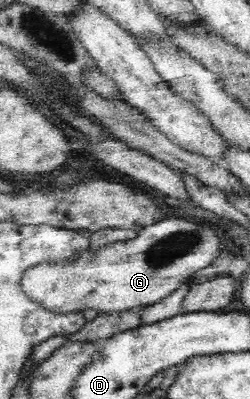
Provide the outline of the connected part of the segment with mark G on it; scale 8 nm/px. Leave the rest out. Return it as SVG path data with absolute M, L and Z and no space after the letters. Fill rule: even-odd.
M165 218L149 227L144 227L133 239L105 243L97 249L87 247L78 255L67 259L42 260L25 267L17 287L25 299L37 304L53 315L79 314L95 309L98 316L108 316L124 311L139 313L143 308L154 306L171 295L181 284L199 269L207 267L219 251L219 237L207 226L193 224L183 218Z

